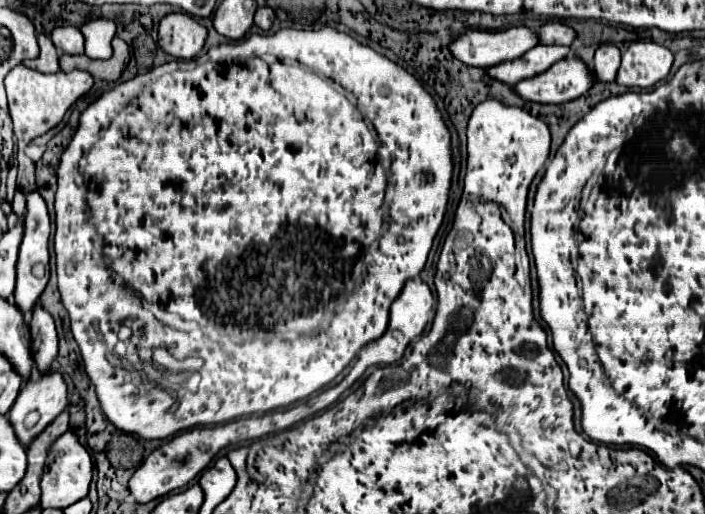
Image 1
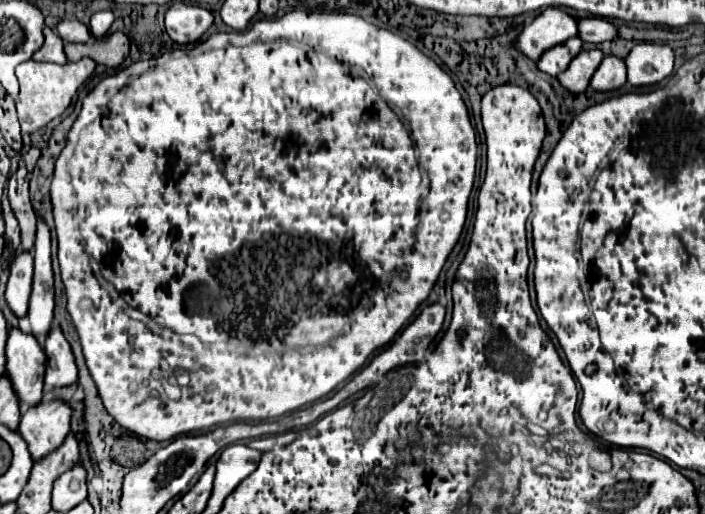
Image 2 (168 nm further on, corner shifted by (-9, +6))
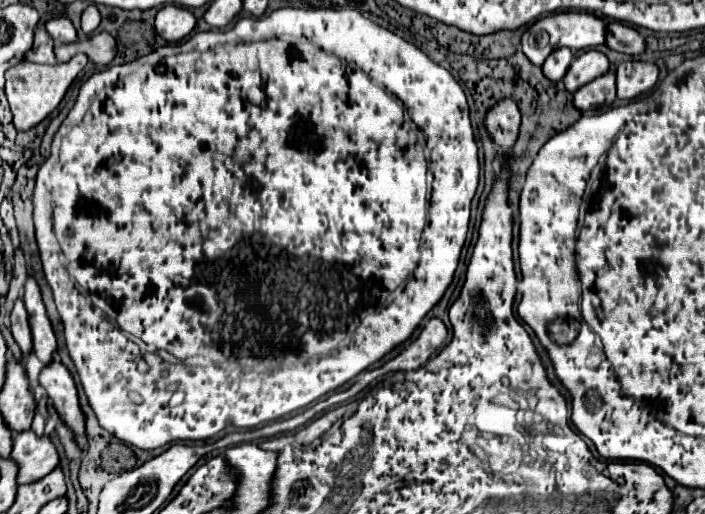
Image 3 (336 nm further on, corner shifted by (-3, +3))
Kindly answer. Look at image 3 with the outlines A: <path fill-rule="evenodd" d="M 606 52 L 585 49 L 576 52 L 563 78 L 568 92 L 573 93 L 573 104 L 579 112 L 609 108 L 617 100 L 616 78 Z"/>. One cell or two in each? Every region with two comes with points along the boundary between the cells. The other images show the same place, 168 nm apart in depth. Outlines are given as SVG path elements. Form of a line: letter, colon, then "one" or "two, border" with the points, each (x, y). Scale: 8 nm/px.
A: two, border (613, 69), (585, 83), (573, 93)

